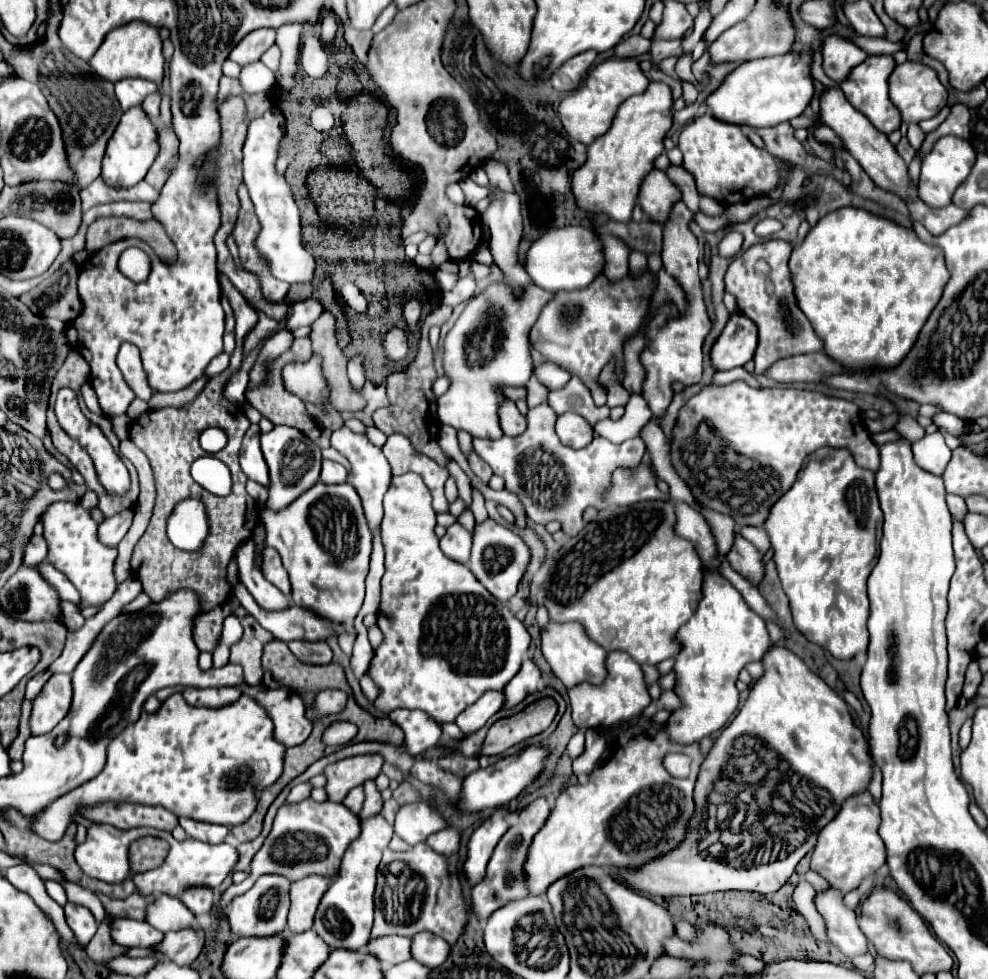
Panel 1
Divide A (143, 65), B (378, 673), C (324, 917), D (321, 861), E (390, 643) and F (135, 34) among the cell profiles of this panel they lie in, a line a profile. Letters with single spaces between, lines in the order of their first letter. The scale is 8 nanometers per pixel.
A F
B E
C
D

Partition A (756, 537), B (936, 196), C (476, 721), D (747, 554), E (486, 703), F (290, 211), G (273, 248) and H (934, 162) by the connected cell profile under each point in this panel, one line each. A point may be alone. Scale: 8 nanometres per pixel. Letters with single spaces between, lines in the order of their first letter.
A
B H
C E
D
F G

